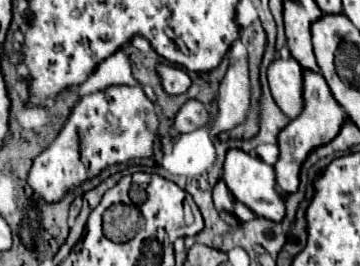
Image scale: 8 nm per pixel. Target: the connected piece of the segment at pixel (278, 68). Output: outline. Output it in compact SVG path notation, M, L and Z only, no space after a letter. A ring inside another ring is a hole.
M277 59L273 65L269 65L267 71L269 87L273 93L273 99L277 101L279 109L289 117L297 117L303 109L303 69L301 65L291 59Z

